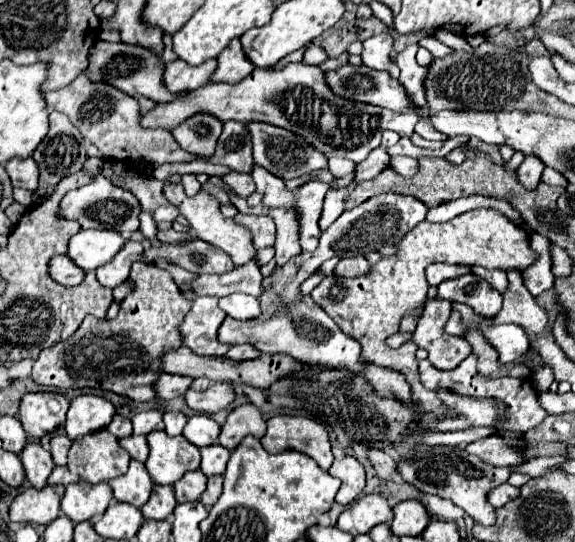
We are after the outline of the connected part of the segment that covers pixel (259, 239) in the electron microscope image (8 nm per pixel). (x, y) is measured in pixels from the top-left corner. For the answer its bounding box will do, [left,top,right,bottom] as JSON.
[237,214,276,250]

